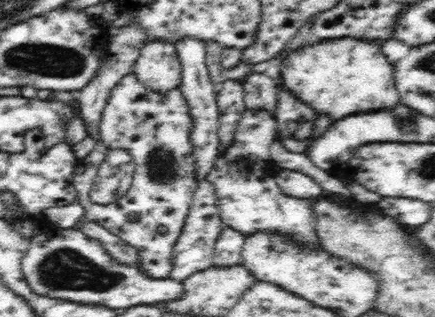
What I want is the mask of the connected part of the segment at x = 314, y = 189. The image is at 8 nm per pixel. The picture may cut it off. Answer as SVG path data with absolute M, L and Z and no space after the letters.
M281 169L274 178L281 192L296 199L315 199L324 191L312 177L298 171Z

